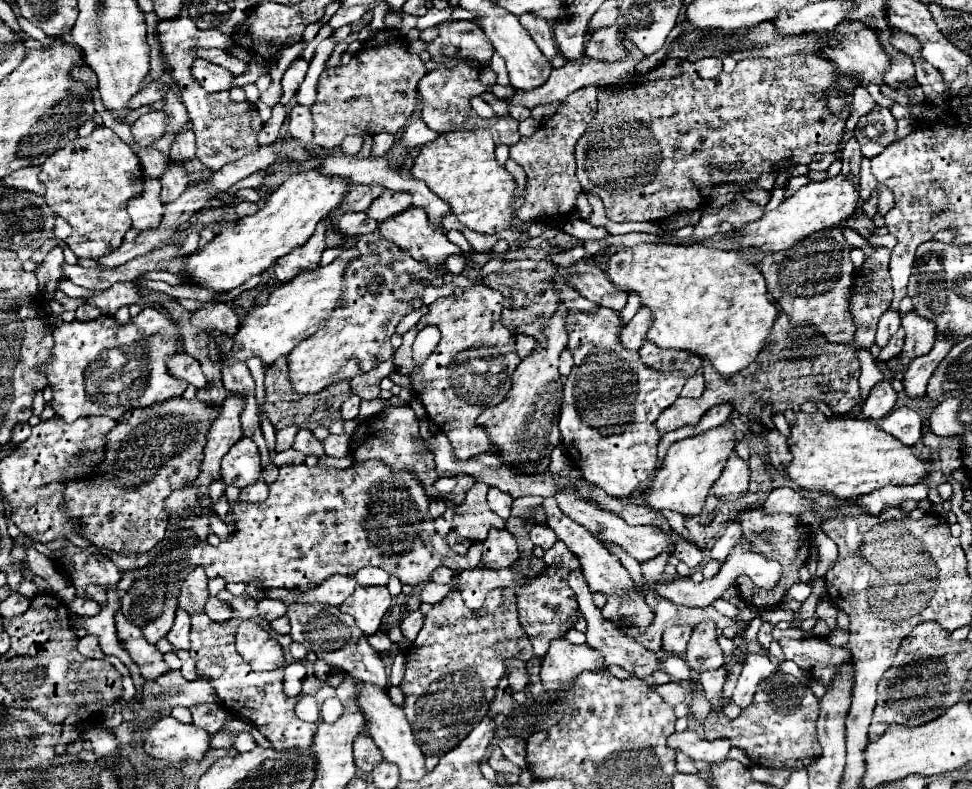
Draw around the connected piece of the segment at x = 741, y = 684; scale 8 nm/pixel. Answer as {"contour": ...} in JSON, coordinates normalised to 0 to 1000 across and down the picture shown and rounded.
{"contour":[[[772,811],[765,816],[765,826],[767,826],[767,837],[765,837],[765,847],[763,847],[763,854],[759,859],[759,867],[757,867],[757,875],[755,875],[755,882],[753,887],[761,895],[761,897],[767,897],[772,890],[774,890],[774,882],[778,877],[778,869],[790,859],[792,854],[796,854],[798,849],[807,852],[807,854],[815,854],[819,857],[823,864],[829,864],[831,857],[829,852],[825,852],[825,847],[821,847],[817,839],[792,839],[790,834],[790,826],[780,816],[780,811]]]}

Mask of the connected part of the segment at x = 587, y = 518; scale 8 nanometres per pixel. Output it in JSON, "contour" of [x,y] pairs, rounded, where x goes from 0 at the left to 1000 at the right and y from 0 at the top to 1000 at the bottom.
{"contour":[[[591,616],[574,619],[568,631],[574,636],[576,646],[578,646],[584,657],[588,657],[591,662],[595,662],[595,664],[599,664],[601,669],[605,669],[615,684],[638,692],[644,702],[652,705],[656,712],[669,710],[669,707],[677,705],[679,700],[687,700],[687,702],[689,702],[689,700],[693,697],[693,689],[691,689],[689,684],[685,684],[685,679],[681,679],[681,674],[679,674],[677,669],[671,669],[671,667],[648,667],[648,664],[644,664],[636,651],[617,644],[613,634],[601,631]]]}

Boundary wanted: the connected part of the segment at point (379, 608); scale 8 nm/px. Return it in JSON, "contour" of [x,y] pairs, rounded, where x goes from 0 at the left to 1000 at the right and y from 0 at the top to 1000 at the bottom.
{"contour":[[[368,743],[362,755],[358,755],[350,773],[364,781],[368,796],[379,806],[391,796],[393,781],[401,773],[403,755],[397,743]]]}

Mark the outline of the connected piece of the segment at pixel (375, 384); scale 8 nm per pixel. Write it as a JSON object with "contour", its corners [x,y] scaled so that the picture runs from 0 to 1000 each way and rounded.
{"contour":[[[403,452],[401,456],[391,461],[389,466],[385,466],[383,471],[377,471],[372,477],[366,477],[364,482],[360,482],[362,497],[366,502],[370,502],[372,507],[381,507],[387,504],[387,499],[391,499],[391,482],[395,477],[399,477],[405,469]]]}

